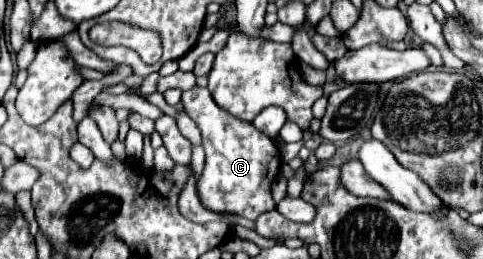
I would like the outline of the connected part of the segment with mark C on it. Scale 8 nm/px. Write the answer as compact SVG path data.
M192 88L182 94L186 114L202 132L206 164L198 180L198 198L212 212L230 212L256 220L262 212L276 206L272 198L272 182L280 174L280 152L272 138L260 134L250 122L242 122L220 110L206 88Z

